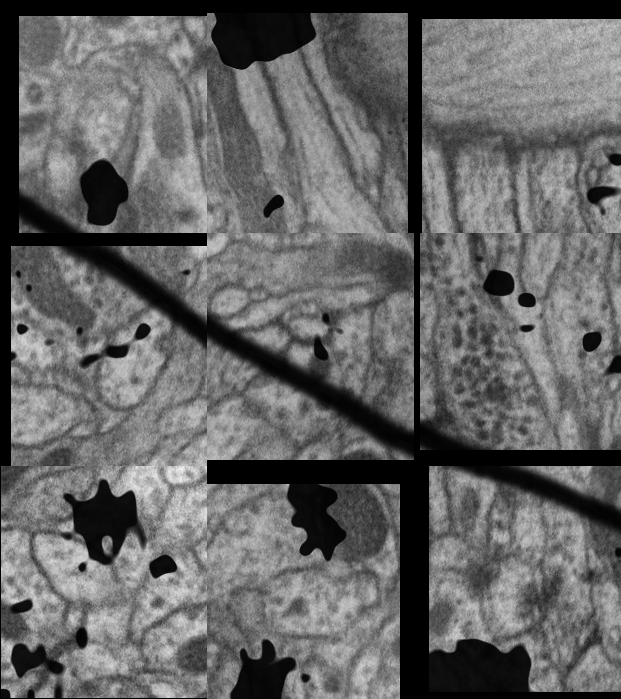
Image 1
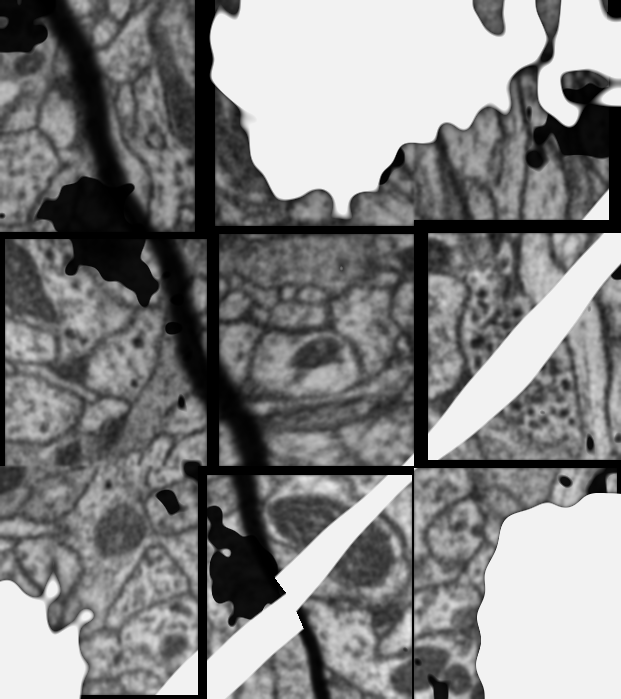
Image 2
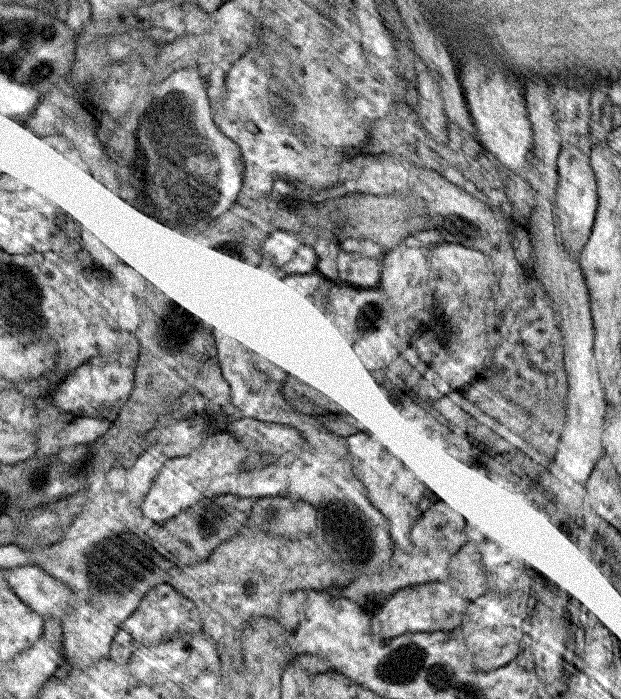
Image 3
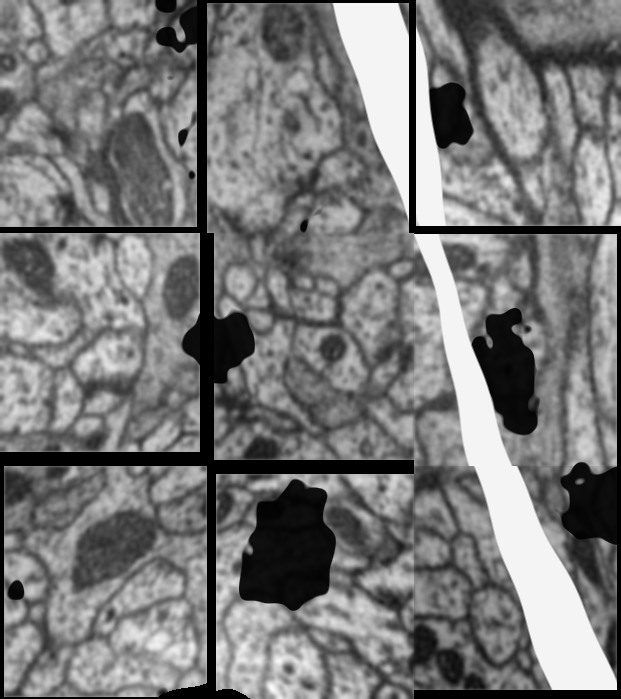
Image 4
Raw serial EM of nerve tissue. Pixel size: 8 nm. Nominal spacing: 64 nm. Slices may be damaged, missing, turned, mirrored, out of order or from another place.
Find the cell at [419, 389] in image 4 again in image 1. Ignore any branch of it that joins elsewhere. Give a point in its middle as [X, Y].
[402, 329]

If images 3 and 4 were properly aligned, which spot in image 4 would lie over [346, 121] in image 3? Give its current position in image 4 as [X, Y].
[288, 153]

